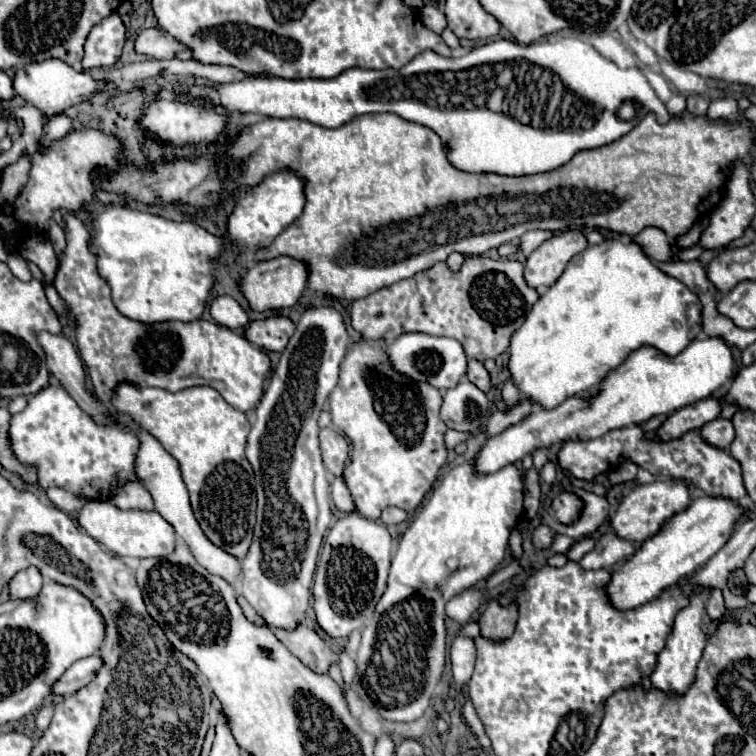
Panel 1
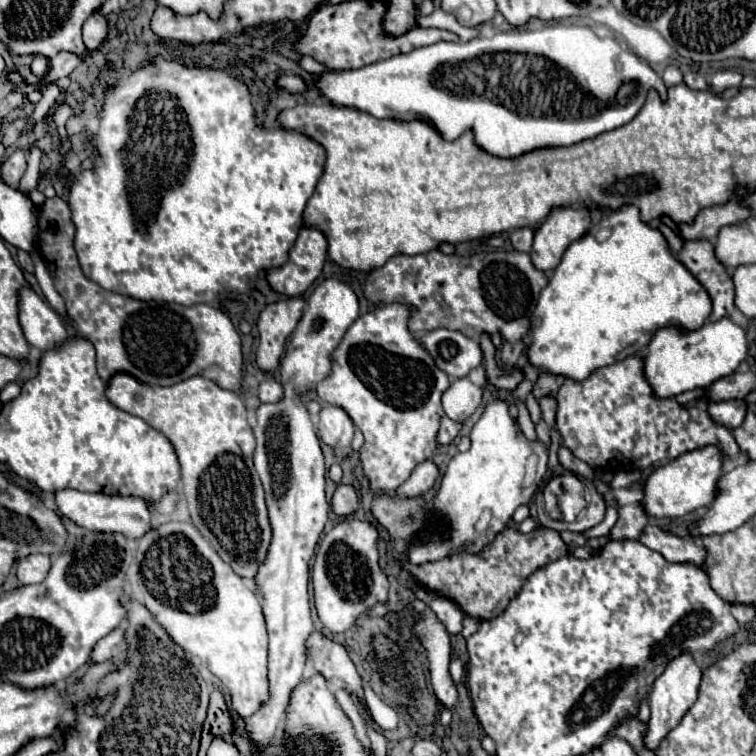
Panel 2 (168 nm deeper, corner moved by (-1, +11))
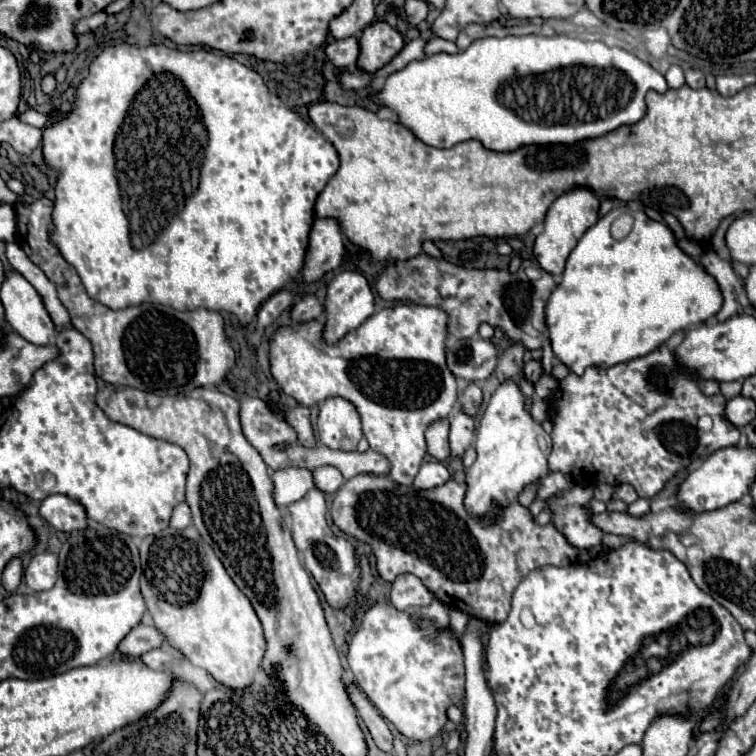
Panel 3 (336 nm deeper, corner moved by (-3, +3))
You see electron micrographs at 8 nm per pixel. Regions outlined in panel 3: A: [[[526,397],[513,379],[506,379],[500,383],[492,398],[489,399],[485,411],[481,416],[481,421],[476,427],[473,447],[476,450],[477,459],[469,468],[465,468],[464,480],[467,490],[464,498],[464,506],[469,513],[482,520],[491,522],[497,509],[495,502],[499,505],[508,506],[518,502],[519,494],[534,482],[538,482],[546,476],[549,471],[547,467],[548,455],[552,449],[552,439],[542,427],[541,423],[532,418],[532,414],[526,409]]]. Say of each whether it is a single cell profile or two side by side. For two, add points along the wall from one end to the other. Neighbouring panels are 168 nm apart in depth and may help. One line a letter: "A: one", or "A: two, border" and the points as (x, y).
A: one

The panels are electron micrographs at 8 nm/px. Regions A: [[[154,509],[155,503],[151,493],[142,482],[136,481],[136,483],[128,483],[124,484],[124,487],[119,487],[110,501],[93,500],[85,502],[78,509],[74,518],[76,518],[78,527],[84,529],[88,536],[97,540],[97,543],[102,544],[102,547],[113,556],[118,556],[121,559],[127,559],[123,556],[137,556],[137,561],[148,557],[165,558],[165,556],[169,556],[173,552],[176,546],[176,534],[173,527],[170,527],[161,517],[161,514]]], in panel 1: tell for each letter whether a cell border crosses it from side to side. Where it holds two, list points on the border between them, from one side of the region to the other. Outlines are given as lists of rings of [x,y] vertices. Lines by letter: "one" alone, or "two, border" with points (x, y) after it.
A: two, border (109, 502), (121, 508), (153, 509)

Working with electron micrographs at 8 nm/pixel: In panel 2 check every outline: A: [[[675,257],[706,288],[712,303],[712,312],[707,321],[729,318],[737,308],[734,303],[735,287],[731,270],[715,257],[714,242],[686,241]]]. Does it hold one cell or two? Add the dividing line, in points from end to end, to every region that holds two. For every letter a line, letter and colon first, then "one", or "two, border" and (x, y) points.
A: one

